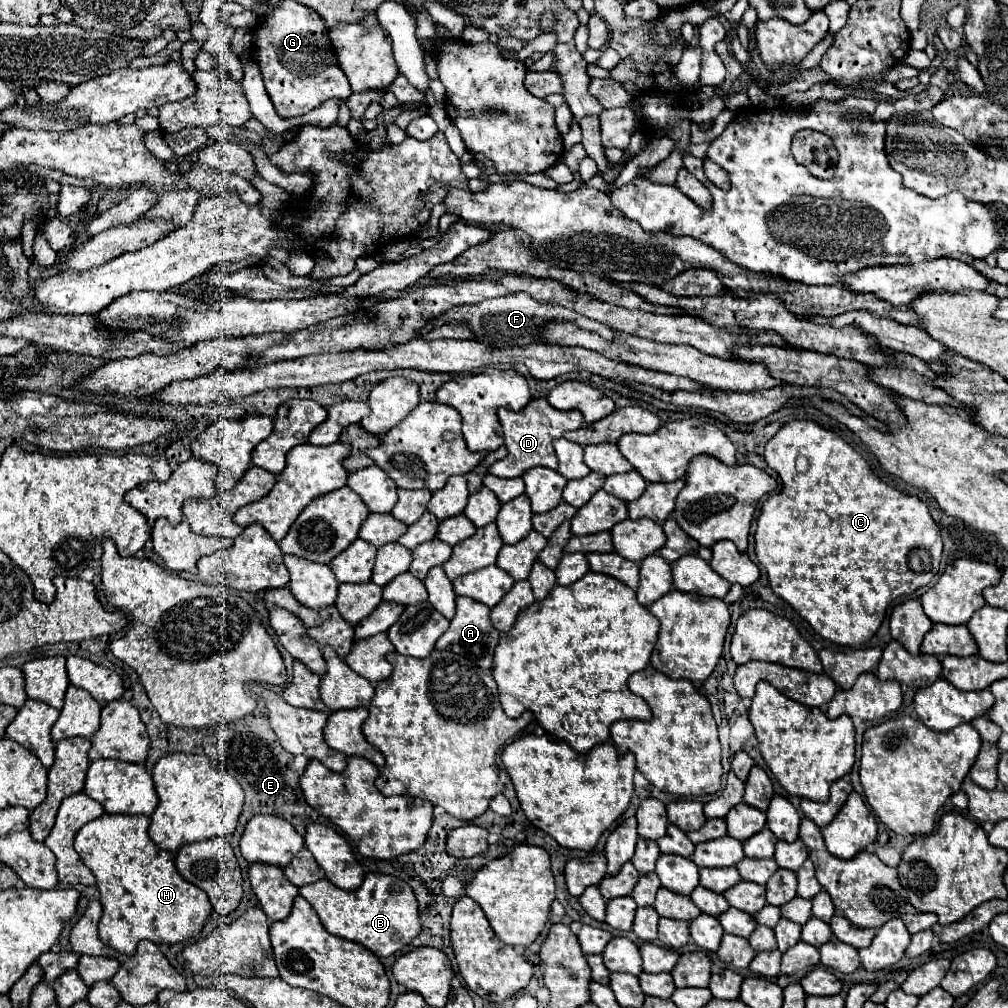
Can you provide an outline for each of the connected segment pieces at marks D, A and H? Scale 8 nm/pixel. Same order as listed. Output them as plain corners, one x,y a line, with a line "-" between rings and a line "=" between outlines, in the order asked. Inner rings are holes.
544,397
532,399
522,411
498,409
498,419
502,425
502,437
504,437
508,455
490,467
490,473
496,477
520,477
526,469
530,469
534,465
556,469
558,459
554,453
552,441
562,437
564,431
574,431
574,429
582,427
580,411
558,411
=
456,597
456,615
450,621
448,631
436,641
436,647
458,653
466,659
472,659
474,663
478,663
478,667
482,667
486,673
490,673
494,649
498,645
498,637
500,637
500,633
492,627
490,609
484,603
478,603
470,597
=
104,813
98,821
86,823
74,841
78,855
82,857
84,865
94,873
100,889
100,903
104,907
104,915
100,919
100,939
102,943
114,947
120,953
134,955
138,941
148,939
156,945
172,945
182,943
198,935
212,913
212,905
208,895
198,889
196,885
182,879
174,865
174,853
160,849
148,837
150,817
146,815
108,815

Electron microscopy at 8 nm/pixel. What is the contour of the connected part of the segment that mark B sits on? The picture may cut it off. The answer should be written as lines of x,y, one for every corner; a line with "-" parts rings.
368,873
356,891
338,889
328,879
322,879
318,883
300,887
300,895
316,909
328,933
360,943
380,959
400,951
420,933
418,903
414,891
398,877

